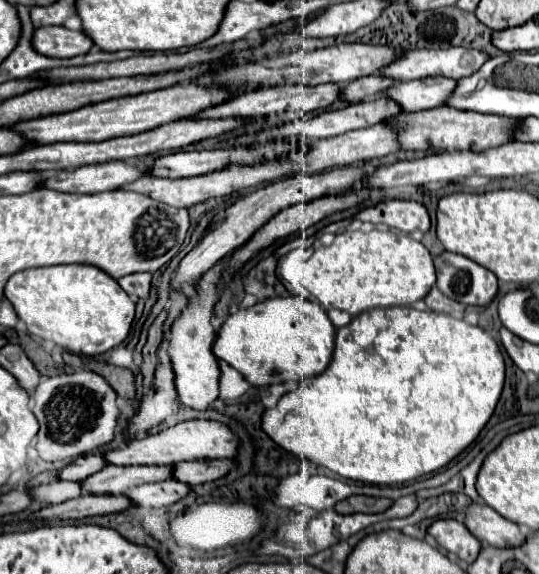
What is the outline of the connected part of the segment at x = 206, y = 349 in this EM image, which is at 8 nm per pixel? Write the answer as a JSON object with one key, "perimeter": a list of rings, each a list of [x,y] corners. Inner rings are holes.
{"perimeter":[[[229,257],[219,259],[219,263],[207,269],[207,273],[199,279],[199,285],[195,285],[195,297],[189,297],[187,307],[171,325],[167,357],[171,361],[171,367],[175,369],[175,387],[179,393],[179,401],[199,411],[207,409],[209,403],[219,397],[219,367],[217,357],[211,351],[211,345],[215,341],[215,329],[211,327],[209,319],[213,317],[213,307],[219,299],[219,281],[227,265]]]}

